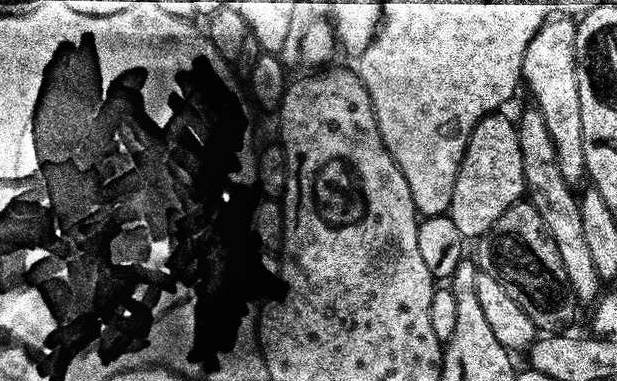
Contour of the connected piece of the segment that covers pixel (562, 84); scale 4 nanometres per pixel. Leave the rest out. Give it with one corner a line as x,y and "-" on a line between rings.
552,17
528,41
522,66
522,83
530,90
533,106
544,117
552,145
556,145
556,161
560,165
561,182
578,183
587,178
584,161
584,125
580,125
580,85
576,81
576,33
578,24
570,17

